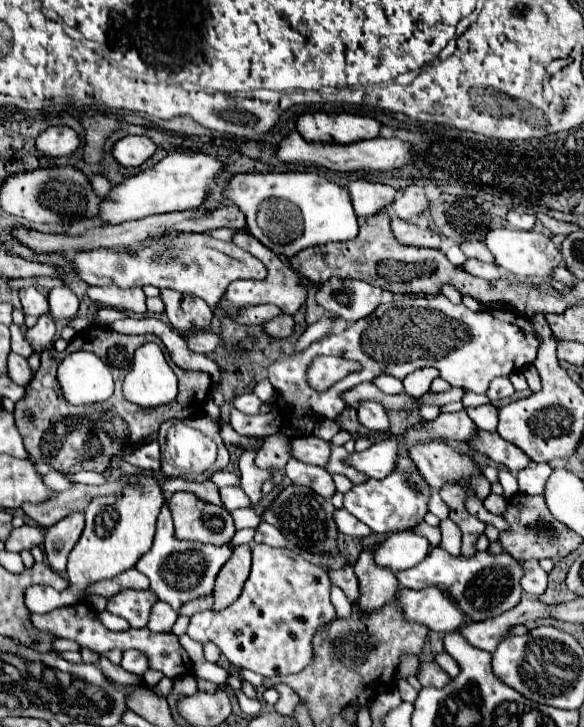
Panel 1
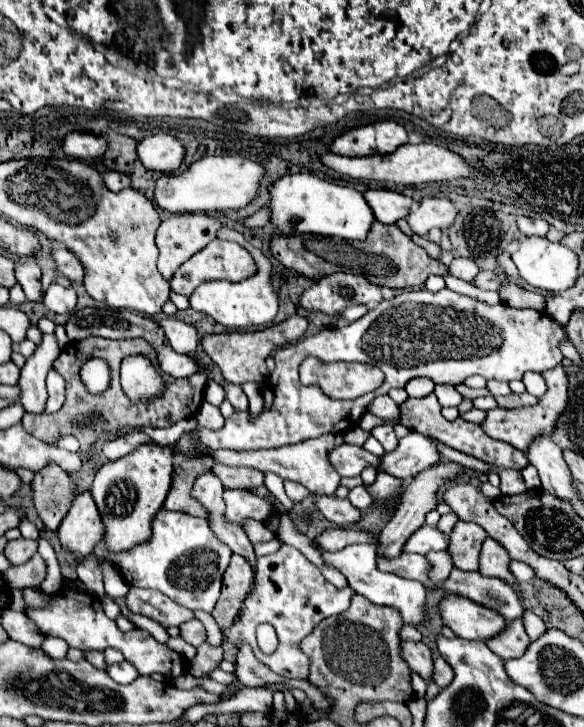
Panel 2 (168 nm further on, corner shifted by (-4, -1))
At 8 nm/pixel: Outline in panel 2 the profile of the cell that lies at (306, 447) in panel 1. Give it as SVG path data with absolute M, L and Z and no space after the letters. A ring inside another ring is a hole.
M341 444L335 448L329 456L333 468L339 472L339 476L359 476L367 466L379 468L381 458L373 456L365 448L351 446L351 444Z

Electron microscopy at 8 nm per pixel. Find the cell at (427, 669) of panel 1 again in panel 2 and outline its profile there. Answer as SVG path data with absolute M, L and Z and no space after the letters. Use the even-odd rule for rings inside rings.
M401 640L401 658L407 662L407 666L417 672L421 678L431 680L431 668L433 668L433 658L431 650L423 642L413 642L413 640Z

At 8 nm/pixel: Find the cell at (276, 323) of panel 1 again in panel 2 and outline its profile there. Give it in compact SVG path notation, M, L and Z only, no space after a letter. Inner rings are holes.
M291 316L281 324L269 326L265 330L255 330L255 332L225 332L222 334L207 334L201 338L201 348L205 350L205 354L221 368L221 374L227 382L233 384L245 384L245 382L263 382L269 372L265 366L265 358L275 350L281 348L285 344L297 342L305 330L307 330L309 322L303 316Z

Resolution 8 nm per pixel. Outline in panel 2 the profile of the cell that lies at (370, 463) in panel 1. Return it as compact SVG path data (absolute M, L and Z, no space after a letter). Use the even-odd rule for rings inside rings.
M413 430L405 438L401 438L395 452L383 454L381 470L405 480L405 478L413 478L425 468L435 466L439 460L441 454L437 450L435 440Z

